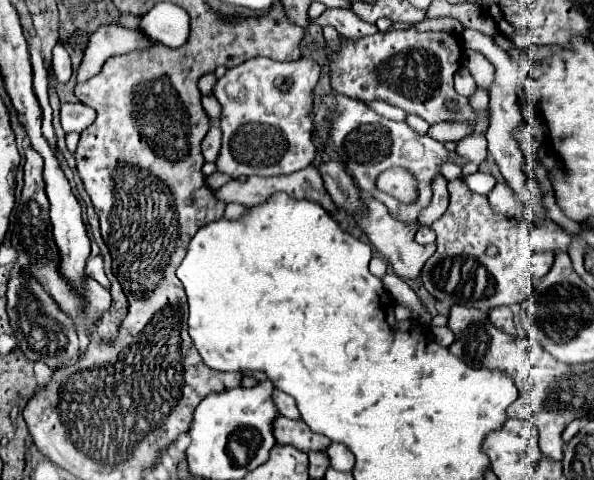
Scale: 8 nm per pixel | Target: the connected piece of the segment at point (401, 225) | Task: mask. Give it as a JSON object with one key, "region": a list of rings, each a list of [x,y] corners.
{"region":[[[365,198],[365,206],[369,206],[369,214],[365,214],[365,218],[353,218],[357,222],[357,226],[367,234],[369,242],[377,248],[379,254],[383,254],[397,276],[405,276],[405,278],[419,278],[419,272],[425,264],[425,260],[435,252],[435,246],[421,246],[415,242],[415,232],[419,228],[419,224],[405,224],[405,222],[399,222],[395,218],[389,216],[387,208],[377,202],[375,198]]]}

